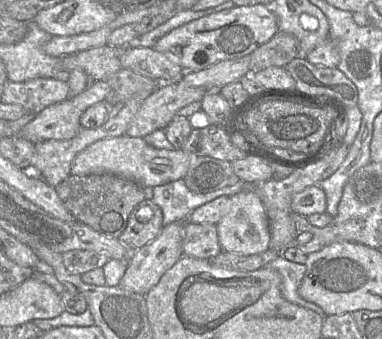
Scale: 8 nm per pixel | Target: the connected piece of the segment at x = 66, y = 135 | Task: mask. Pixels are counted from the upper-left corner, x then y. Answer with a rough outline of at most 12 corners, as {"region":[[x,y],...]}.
{"region":[[94,81],[82,93],[44,108],[19,135],[34,143],[71,139],[82,113],[104,102],[110,87]]}

